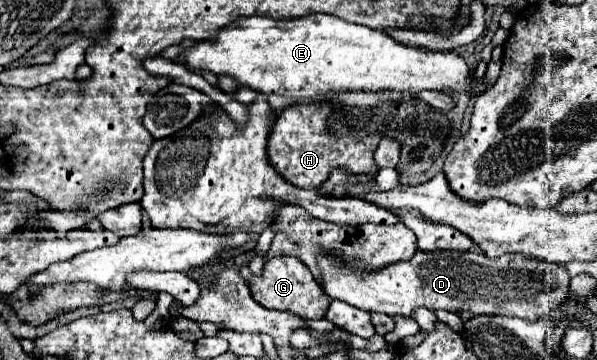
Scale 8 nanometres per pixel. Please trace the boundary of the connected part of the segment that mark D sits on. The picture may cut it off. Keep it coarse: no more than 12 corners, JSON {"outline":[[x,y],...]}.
{"outline":[[417,249],[363,273],[317,257],[323,289],[353,307],[413,317],[537,321],[569,273],[521,253]]}

